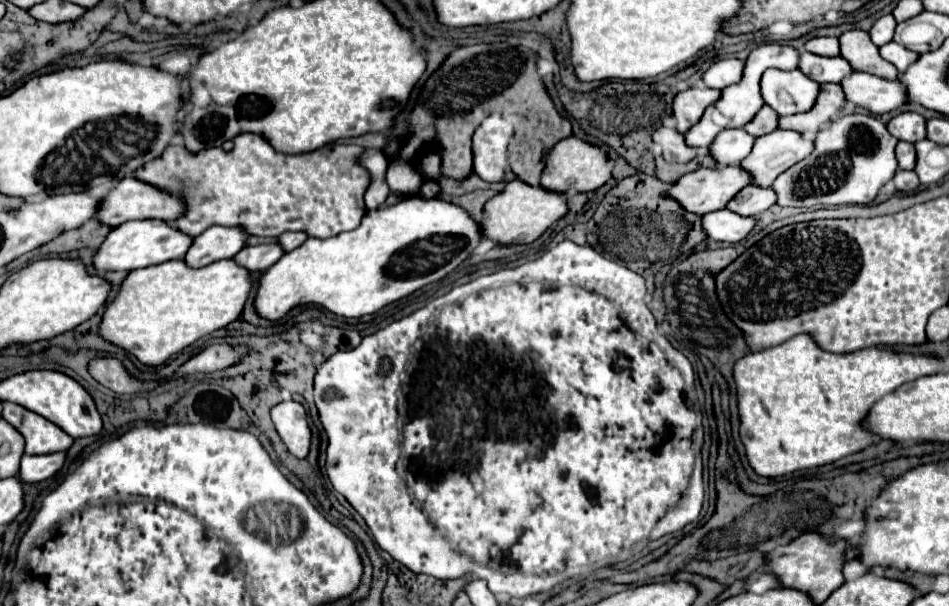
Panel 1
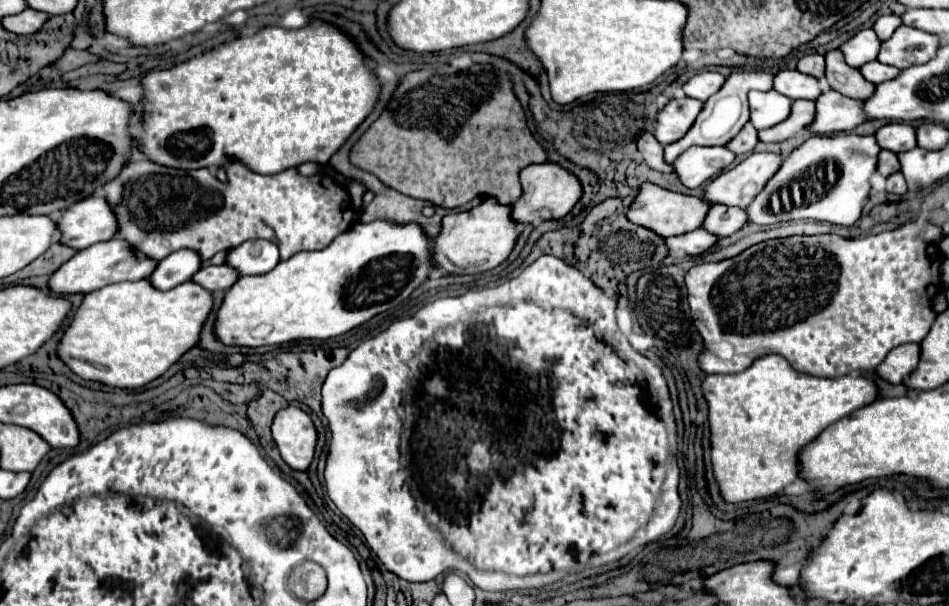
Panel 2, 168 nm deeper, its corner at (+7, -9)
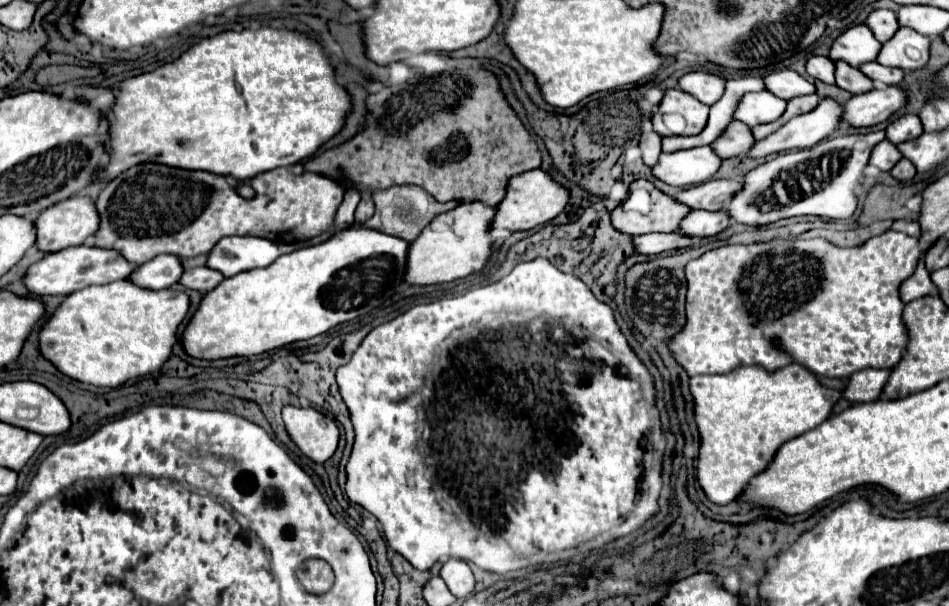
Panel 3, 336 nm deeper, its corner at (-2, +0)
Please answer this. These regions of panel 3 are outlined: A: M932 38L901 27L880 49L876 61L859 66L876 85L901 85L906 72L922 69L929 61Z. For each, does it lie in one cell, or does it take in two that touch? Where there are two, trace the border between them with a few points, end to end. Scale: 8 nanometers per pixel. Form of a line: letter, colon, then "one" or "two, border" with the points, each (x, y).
A: two, border (876, 61), (884, 65), (899, 67), (905, 72)

